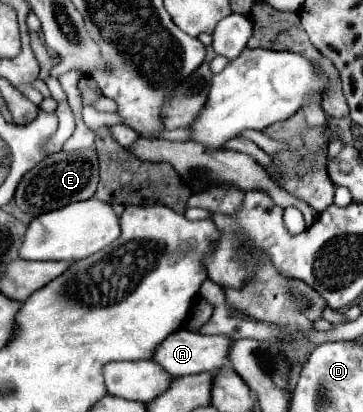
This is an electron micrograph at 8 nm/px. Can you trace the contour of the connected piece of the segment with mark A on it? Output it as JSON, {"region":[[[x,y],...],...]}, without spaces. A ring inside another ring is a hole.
{"region":[[[180,329],[166,337],[154,351],[152,361],[158,363],[168,375],[172,377],[182,377],[182,375],[194,375],[194,373],[204,373],[204,371],[216,371],[228,363],[226,353],[228,353],[228,343],[232,339],[226,335],[200,335],[188,329]]]}

